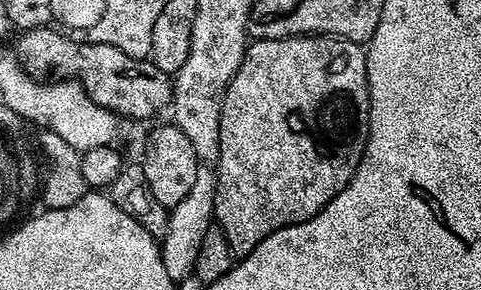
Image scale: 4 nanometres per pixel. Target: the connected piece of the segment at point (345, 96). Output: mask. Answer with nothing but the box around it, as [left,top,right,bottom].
[214,36,369,259]

